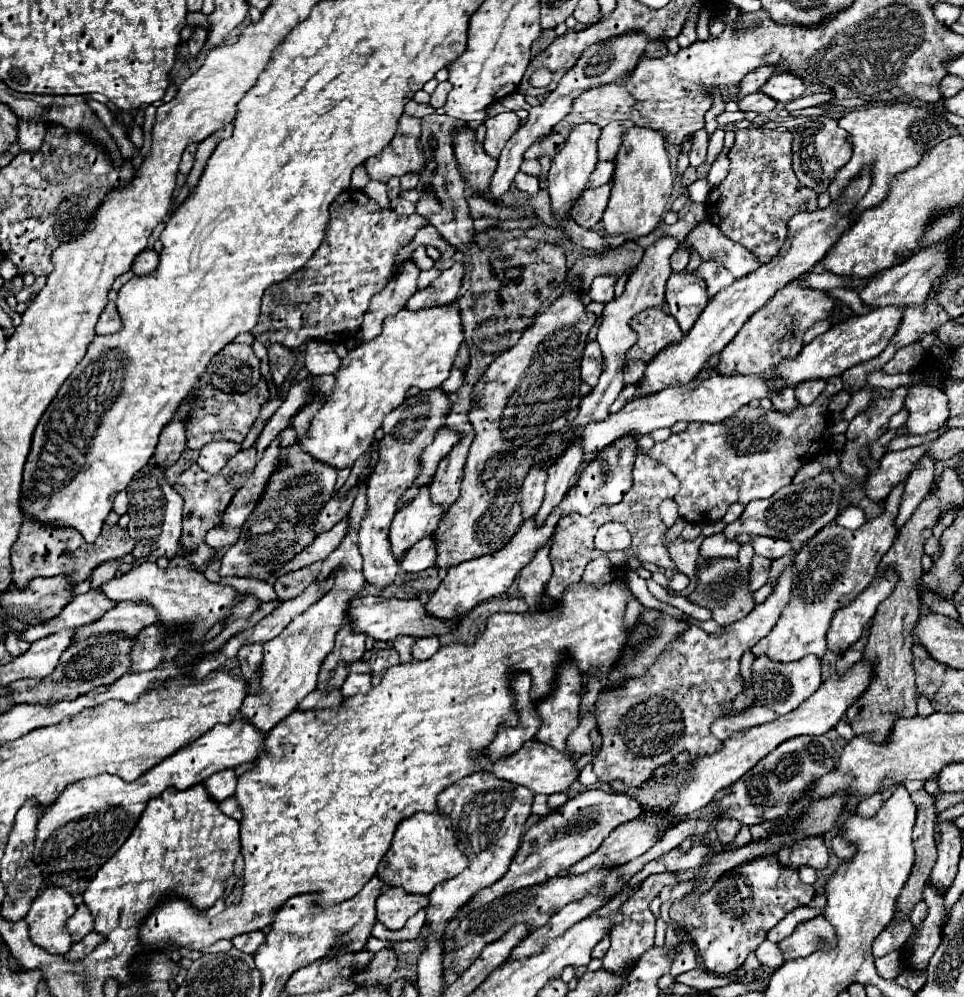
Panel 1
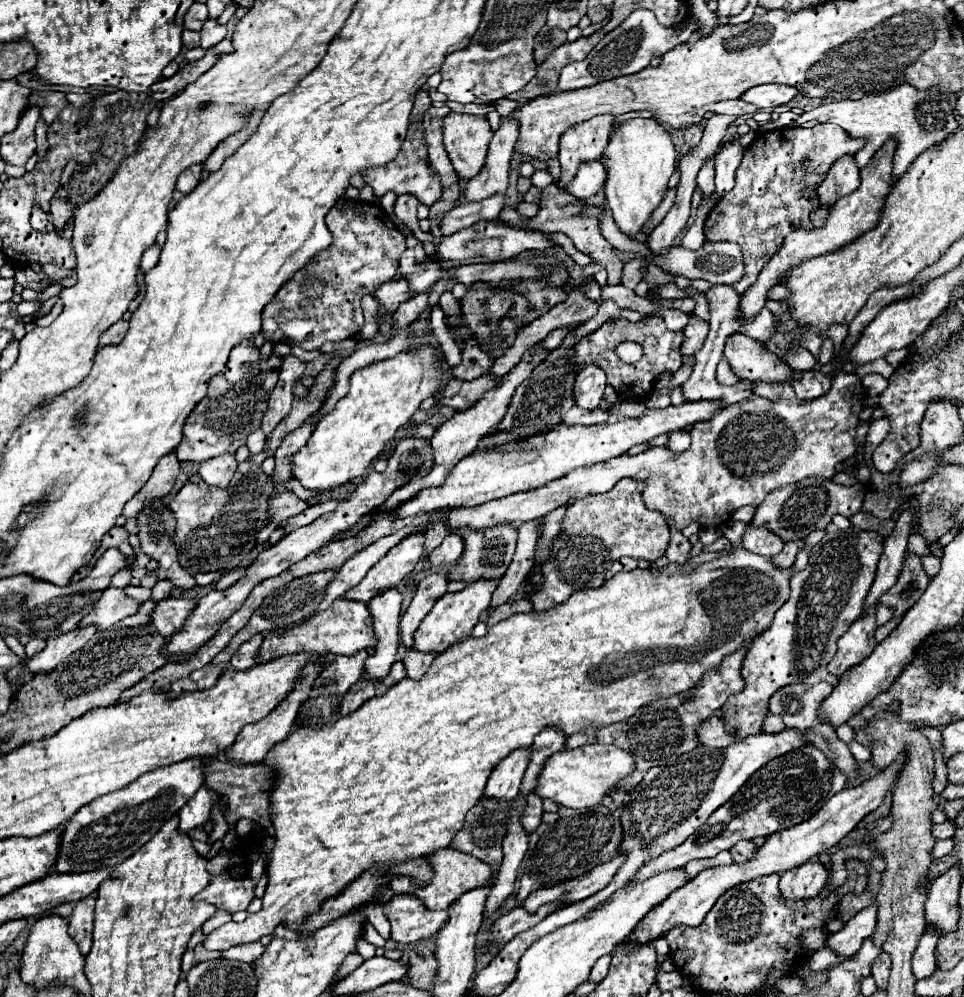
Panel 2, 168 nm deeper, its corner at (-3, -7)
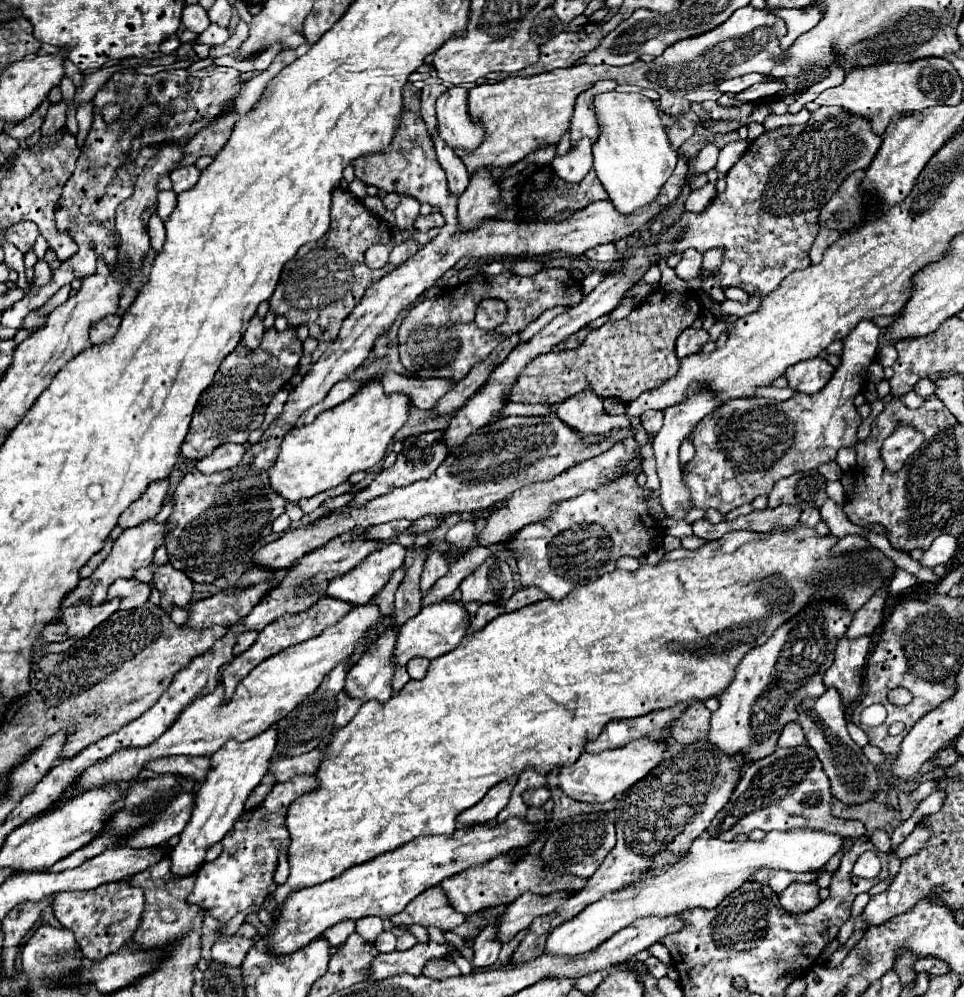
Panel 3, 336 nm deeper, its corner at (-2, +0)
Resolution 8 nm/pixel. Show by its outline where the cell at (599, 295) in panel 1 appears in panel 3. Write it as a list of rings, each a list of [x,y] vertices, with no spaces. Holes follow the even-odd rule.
[[[603,243],[603,245],[597,245],[589,251],[585,251],[585,257],[591,261],[617,261],[619,251],[615,249],[613,243]]]

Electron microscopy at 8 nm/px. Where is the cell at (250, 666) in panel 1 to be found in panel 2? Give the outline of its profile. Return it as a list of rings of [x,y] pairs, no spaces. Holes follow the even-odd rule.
[[[256,634],[256,636],[252,636],[248,642],[244,642],[242,648],[238,648],[238,652],[236,652],[236,654],[232,656],[232,660],[230,660],[232,668],[236,668],[236,670],[248,670],[250,666],[258,664],[256,652],[258,652],[262,640],[264,640],[262,634]]]

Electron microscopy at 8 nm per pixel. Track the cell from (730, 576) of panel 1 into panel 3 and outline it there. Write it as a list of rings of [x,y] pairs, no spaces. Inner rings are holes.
[[[795,525],[789,533],[753,533],[753,531],[731,531],[723,535],[717,541],[709,541],[701,547],[701,555],[688,559],[688,550],[679,548],[665,554],[661,563],[647,565],[643,563],[637,571],[619,571],[607,573],[599,577],[597,581],[589,585],[581,585],[579,589],[573,589],[567,597],[561,601],[543,599],[531,605],[525,605],[523,609],[501,613],[493,621],[489,621],[481,631],[469,631],[457,649],[449,651],[447,655],[441,655],[431,661],[425,679],[421,681],[407,681],[407,687],[403,687],[397,695],[393,695],[387,703],[379,701],[367,701],[357,715],[343,727],[335,729],[329,743],[323,749],[325,759],[321,761],[315,777],[319,781],[319,787],[311,793],[305,793],[305,797],[295,799],[287,809],[287,829],[291,833],[291,845],[289,845],[289,867],[291,873],[283,885],[277,885],[273,891],[273,901],[277,905],[277,913],[283,907],[283,901],[305,887],[313,887],[319,883],[325,883],[337,875],[341,875],[345,869],[365,863],[385,851],[393,851],[399,845],[413,841],[421,835],[451,835],[455,831],[455,819],[475,803],[479,803],[485,793],[499,781],[519,775],[523,767],[535,767],[541,773],[549,773],[561,765],[571,765],[581,753],[583,745],[591,739],[595,739],[601,729],[613,721],[613,719],[627,719],[627,717],[639,717],[645,713],[651,713],[655,709],[667,709],[681,701],[699,699],[705,701],[709,697],[717,697],[733,679],[733,671],[739,665],[739,661],[745,657],[747,651],[751,651],[757,645],[763,645],[773,631],[789,621],[797,611],[803,609],[811,599],[839,599],[843,601],[851,611],[863,607],[869,597],[883,585],[885,579],[893,577],[895,563],[885,557],[879,549],[863,549],[863,551],[851,551],[841,557],[829,557],[827,551],[831,545],[835,545],[837,539],[827,535],[819,537],[815,529]]]

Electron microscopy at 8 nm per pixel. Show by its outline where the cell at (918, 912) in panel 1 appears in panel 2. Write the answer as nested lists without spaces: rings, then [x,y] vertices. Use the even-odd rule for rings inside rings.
[[[928,928],[914,952],[912,958],[912,970],[916,974],[916,978],[928,978],[932,976],[932,972],[936,970],[936,960],[934,960],[934,948],[940,936],[936,936],[936,932],[932,932],[932,928]]]

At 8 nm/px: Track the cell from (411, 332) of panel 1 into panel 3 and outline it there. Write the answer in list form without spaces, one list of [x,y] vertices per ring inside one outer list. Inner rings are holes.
[[[375,379],[363,381],[363,385],[359,387],[359,393],[355,393],[355,397],[343,401],[335,409],[323,411],[313,421],[313,425],[307,425],[301,429],[291,429],[285,435],[279,457],[277,457],[275,465],[267,471],[271,487],[279,495],[283,495],[287,501],[299,501],[299,499],[313,497],[321,491],[327,491],[327,489],[343,483],[351,473],[367,471],[367,469],[375,467],[385,457],[387,445],[391,443],[393,435],[405,425],[405,421],[409,417],[409,407],[411,407],[411,399],[405,393],[387,395],[387,393],[383,393],[383,385],[379,385],[379,381],[375,381]]]

